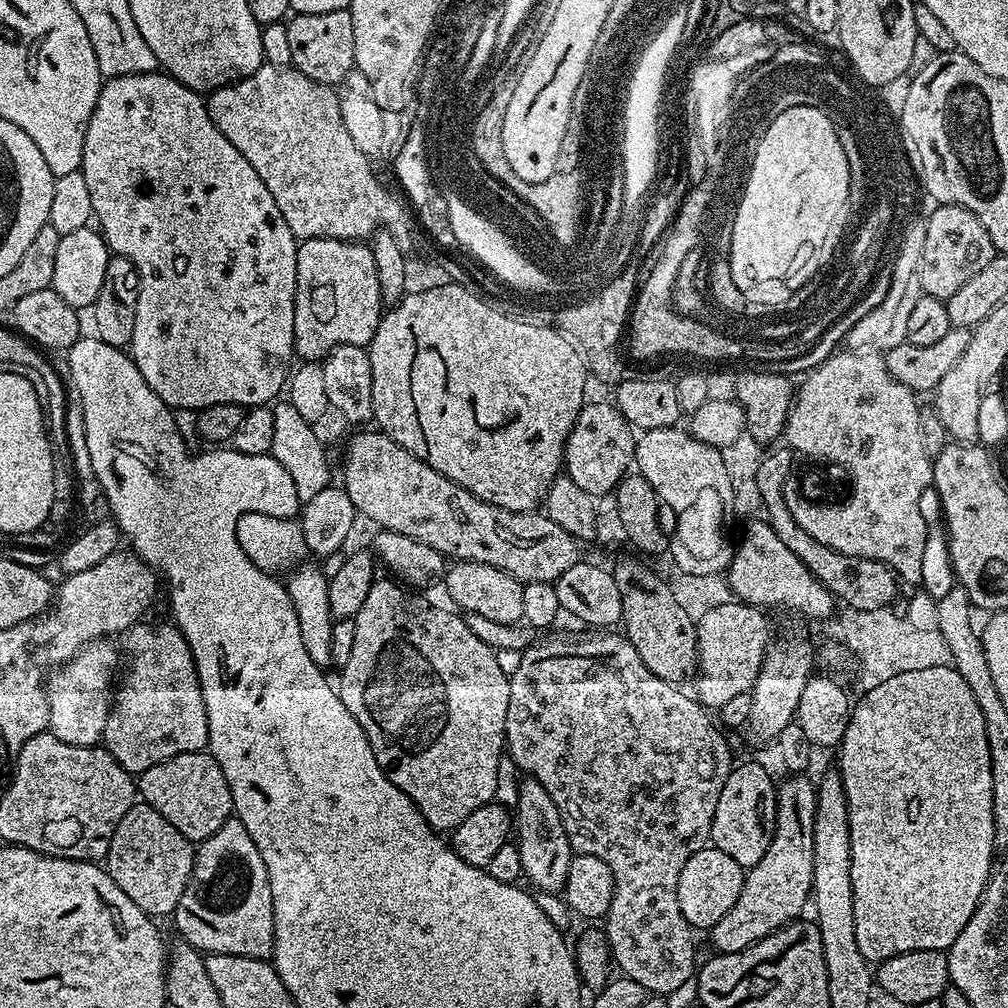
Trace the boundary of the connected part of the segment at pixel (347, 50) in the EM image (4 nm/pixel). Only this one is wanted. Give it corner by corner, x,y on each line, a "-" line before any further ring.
333,10
330,14
293,15
287,21
290,34
291,67
319,84
337,86
356,67
354,58
354,22
351,11

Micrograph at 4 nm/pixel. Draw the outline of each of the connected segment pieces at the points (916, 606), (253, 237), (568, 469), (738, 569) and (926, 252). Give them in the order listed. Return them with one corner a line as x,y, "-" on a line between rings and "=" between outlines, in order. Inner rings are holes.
920,592
907,606
905,613
896,613
891,607
878,610
845,607
833,617
831,637
847,646
849,653
855,657
857,655
861,660
862,669
852,689
855,697
864,696
897,674
952,664
950,648
938,625
936,601
934,596
=
163,70
146,74
113,76
100,86
98,102
90,122
86,126
80,171
84,173
87,189
90,190
92,215
105,244
115,255
125,256
136,267
140,276
138,306
134,314
134,334
130,355
142,378
162,398
169,408
199,410
215,404
238,404
247,410
257,406
268,406
285,391
288,377
293,371
294,353
294,298
296,297
296,235
286,226
274,194
266,190
266,182
258,178
254,166
234,150
234,146
214,126
208,113
205,97
194,88
188,88
=
585,403
570,430
568,441
564,443
563,471
581,490
586,490
586,494
594,498
601,498
607,492
608,495
615,493
621,478
629,475
633,467
636,441
632,425
626,422
615,403
=
766,522
752,524
744,532
740,545
734,548
732,560
726,569
726,579
735,599
755,604
761,609
793,608
812,620
827,621
833,615
832,592
810,574
789,548
782,543
782,538
774,534
774,530
=
956,204
933,207
929,224
928,232
924,235
922,270
918,270
918,278
922,278
923,295
946,302
950,294
955,294
969,278
974,278
978,270
983,270
997,251
990,242
990,234
986,234
986,226
982,226
982,222
978,222
970,210

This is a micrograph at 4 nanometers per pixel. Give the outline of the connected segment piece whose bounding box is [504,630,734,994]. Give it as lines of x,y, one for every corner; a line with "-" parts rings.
596,630
591,634
593,636
586,637
581,644
571,644
568,640
544,640
541,644
536,642
519,657
520,665
516,673
513,671
510,676
510,710
506,710
504,735
506,752
512,756
525,777
537,779
546,788
546,793
558,806
573,853
585,852
594,858
602,858
602,862
610,866
616,893
606,917
606,939
615,967
617,964
623,975
638,982
645,993
667,994
672,992
672,912
676,912
678,907
678,874
682,874
682,866
686,866
688,859
709,843
714,810
718,810
718,794
722,794
722,786
732,773
734,759
731,750
724,748
720,741
721,729
713,713
689,693
688,697
686,693
679,692
680,688
675,683
668,683
652,674
624,634
619,631
616,633
616,630

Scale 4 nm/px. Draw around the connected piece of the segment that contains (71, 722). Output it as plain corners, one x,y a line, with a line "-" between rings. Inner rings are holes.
108,638
91,640
74,658
60,665
47,677
50,731
70,746
95,748
104,739
108,711
114,699
114,681
118,676
118,648
112,644
115,643

